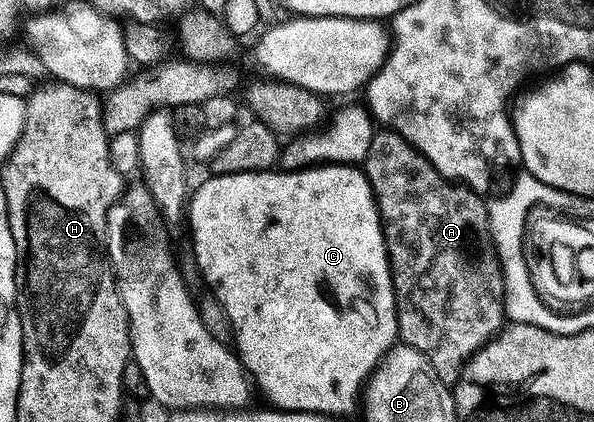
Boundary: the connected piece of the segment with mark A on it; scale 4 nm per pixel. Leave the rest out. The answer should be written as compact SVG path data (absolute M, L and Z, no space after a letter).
M393 132L378 133L382 134L375 133L365 147L367 150L364 173L370 187L374 189L374 197L378 199L378 213L382 216L382 230L386 233L386 251L390 254L390 271L394 273L394 295L398 305L398 336L405 345L411 346L428 358L440 380L454 384L461 377L462 370L470 358L493 338L497 338L508 322L508 287L502 273L502 262L498 258L498 248L490 232L490 206L483 195L442 178L434 166L400 135Z

